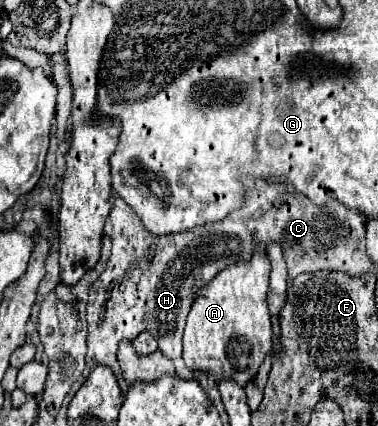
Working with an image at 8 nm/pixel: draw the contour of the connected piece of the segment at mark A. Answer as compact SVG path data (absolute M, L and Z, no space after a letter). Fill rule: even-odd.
M256 246L250 260L226 266L212 278L212 282L196 292L184 330L182 356L188 368L212 372L216 382L222 378L234 378L238 384L246 386L254 380L258 366L272 348L272 324L266 302L268 274L268 254Z

